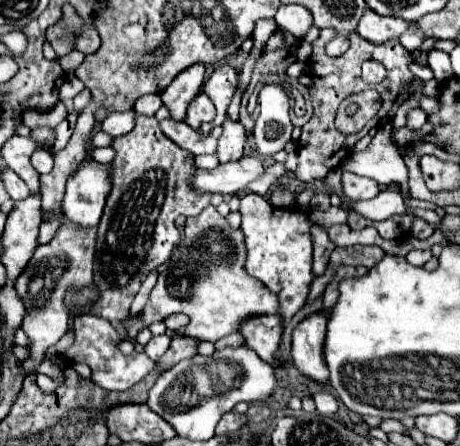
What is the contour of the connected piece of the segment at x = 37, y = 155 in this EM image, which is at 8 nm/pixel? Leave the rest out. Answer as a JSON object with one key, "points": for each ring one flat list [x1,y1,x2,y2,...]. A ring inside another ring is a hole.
{"points":[[35,151,31,157,31,165,37,173,49,173,53,169,53,157,49,151]]}

